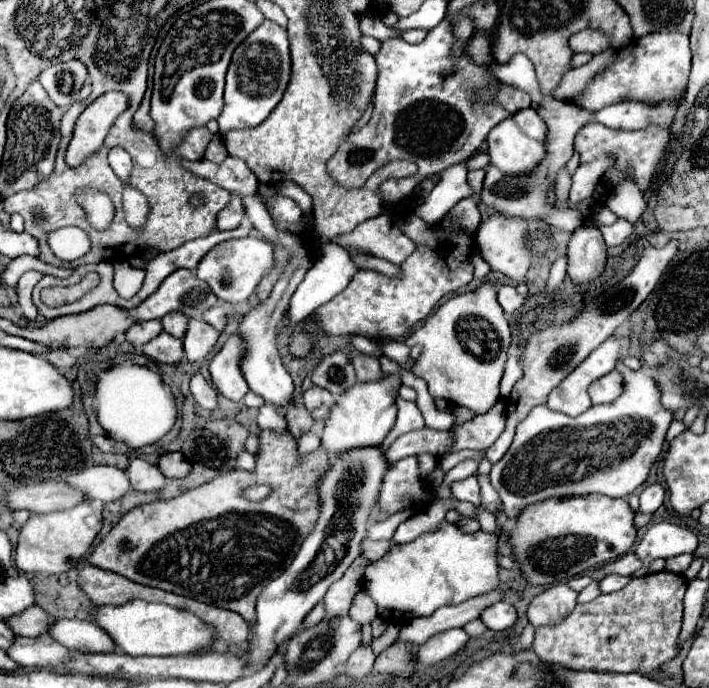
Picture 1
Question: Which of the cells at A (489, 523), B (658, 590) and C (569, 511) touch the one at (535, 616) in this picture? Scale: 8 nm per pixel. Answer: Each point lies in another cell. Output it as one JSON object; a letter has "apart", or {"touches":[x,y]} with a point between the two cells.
{"A":"apart","B":{"touches":[559,620]},"C":{"touches":[557,582]}}

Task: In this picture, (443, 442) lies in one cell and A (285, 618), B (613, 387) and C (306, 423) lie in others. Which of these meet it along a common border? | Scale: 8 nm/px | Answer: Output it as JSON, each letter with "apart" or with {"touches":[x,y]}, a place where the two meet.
{"A":{"touches":[386,457]},"B":"apart","C":"apart"}

